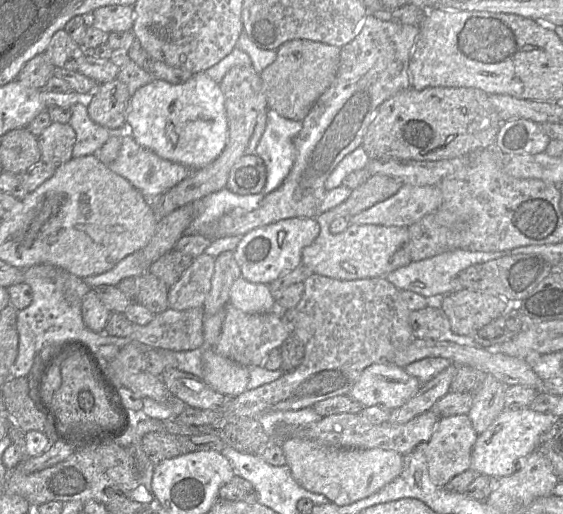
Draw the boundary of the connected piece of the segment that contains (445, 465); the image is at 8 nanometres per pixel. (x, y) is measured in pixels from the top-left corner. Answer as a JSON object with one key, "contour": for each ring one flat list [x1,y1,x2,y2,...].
{"contour":[[468,414,441,417,433,434,421,443,425,455,428,474,432,483,438,487,445,486,453,477,471,467,471,457,478,433,474,429]]}

